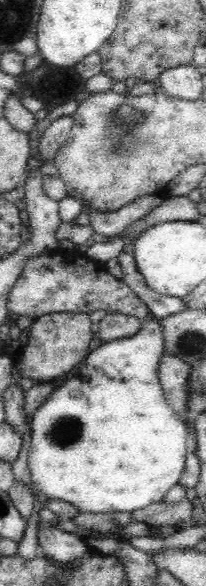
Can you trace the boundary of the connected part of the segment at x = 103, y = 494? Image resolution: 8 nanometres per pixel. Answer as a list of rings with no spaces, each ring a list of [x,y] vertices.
[[[149,317],[143,320],[140,330],[131,337],[115,339],[109,342],[102,342],[100,346],[86,355],[86,358],[77,367],[75,375],[63,379],[61,385],[49,393],[49,397],[37,407],[33,412],[31,429],[31,447],[29,447],[28,468],[31,474],[31,483],[35,486],[39,494],[39,501],[34,502],[34,510],[31,517],[25,523],[23,537],[18,544],[17,555],[24,561],[33,561],[35,557],[40,556],[40,545],[38,541],[38,514],[37,512],[45,504],[45,499],[61,499],[72,503],[79,511],[87,513],[111,513],[114,511],[135,511],[151,505],[151,503],[161,502],[171,487],[179,484],[183,470],[185,469],[187,454],[187,426],[185,421],[178,419],[178,416],[168,406],[165,399],[160,379],[158,378],[158,365],[161,356],[165,352],[163,347],[163,328],[159,318]]]

